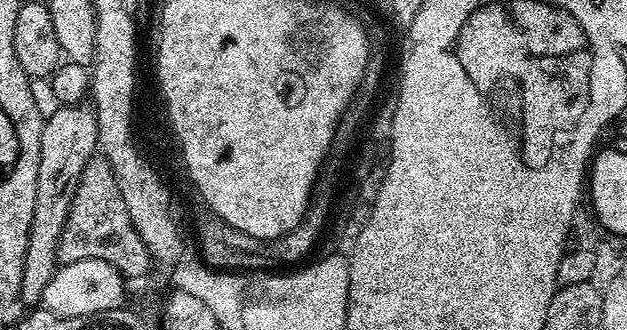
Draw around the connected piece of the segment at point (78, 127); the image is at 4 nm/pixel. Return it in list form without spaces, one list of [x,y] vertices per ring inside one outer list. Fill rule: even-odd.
[[[85,102],[62,105],[44,119],[41,134],[37,172],[37,198],[34,204],[34,218],[30,226],[25,266],[22,268],[22,284],[19,300],[24,296],[38,296],[43,299],[45,286],[58,267],[56,250],[60,234],[64,230],[72,196],[84,166],[97,150],[97,122],[94,107]]]

